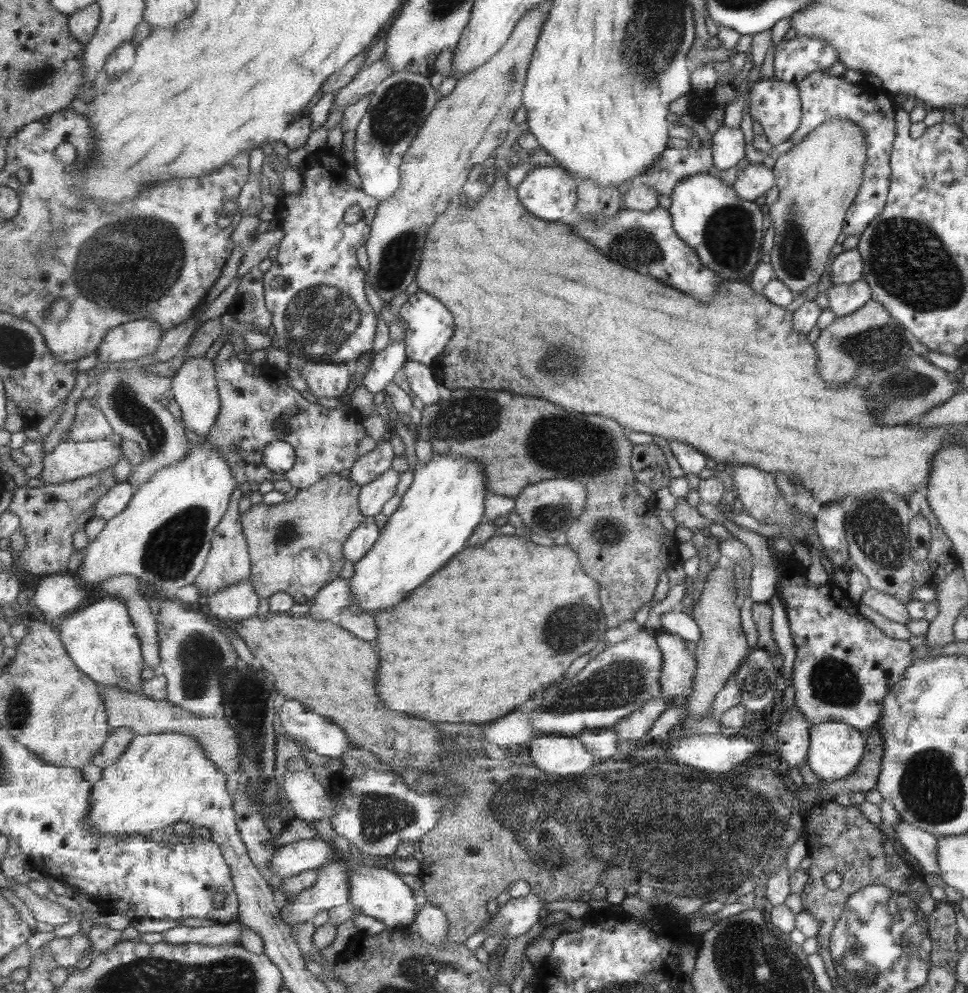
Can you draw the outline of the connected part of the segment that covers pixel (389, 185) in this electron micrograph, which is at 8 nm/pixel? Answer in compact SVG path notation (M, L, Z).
M413 72L393 73L374 90L367 114L356 131L355 140L356 169L361 178L362 189L366 193L379 199L380 202L396 194L401 184L401 165L409 147L412 146L413 140L416 140L421 128L424 128L439 101L439 94L431 86L429 77Z

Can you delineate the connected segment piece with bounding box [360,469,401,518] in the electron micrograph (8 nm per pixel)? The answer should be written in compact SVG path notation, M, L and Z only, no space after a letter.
M391 469L379 476L373 483L362 486L360 494L361 513L365 517L374 517L383 512L383 506L395 496L399 484L399 472Z

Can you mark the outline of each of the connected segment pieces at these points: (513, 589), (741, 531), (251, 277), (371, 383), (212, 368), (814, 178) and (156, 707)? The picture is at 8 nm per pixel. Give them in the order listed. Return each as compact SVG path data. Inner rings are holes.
M515 535L493 536L483 546L485 548L459 552L447 564L447 568L443 568L441 572L437 572L437 576L433 576L433 580L427 580L421 588L417 588L417 592L413 592L413 596L407 602L395 606L389 612L379 614L377 622L379 622L379 628L381 628L381 634L379 634L381 674L379 674L377 688L381 692L381 698L389 704L389 708L393 708L397 712L409 712L409 714L413 714L417 718L425 718L425 720L433 720L433 722L490 724L495 720L499 720L502 716L515 712L517 707L529 702L536 694L563 679L565 672L569 670L569 666L579 656L585 656L599 642L603 642L609 628L600 598L600 584L598 580L585 572L578 552L575 552L571 546L568 544L563 546L554 545L547 548L547 546L535 544L530 539L519 538L519 536Z
M727 519L719 522L736 541L743 542L752 554L752 571L749 581L749 598L754 604L764 604L776 594L775 571L772 560L769 558L767 541L762 537Z
M254 266L239 285L239 292L228 308L243 330L255 330L257 326L269 328L272 324L272 312L266 305L265 272Z
M391 341L388 345L372 358L372 363L362 380L364 386L372 394L383 392L395 378L395 374L406 366L408 356L406 353L407 343Z
M207 357L187 358L174 376L171 392L180 404L184 426L197 435L209 436L222 409L215 361Z
M829 118L799 144L777 156L772 169L778 196L766 207L774 234L768 264L775 279L785 283L789 290L800 293L819 280L835 238L842 231L845 213L856 199L866 150L863 130L855 122Z
M101 686L104 695L104 703L108 709L108 721L113 728L127 727L137 735L161 734L167 732L179 732L195 736L203 744L205 753L209 759L217 765L221 773L233 774L240 770L241 745L239 733L229 724L226 717L197 717L189 710L174 705L168 698L165 700L153 700L144 693L134 693L119 687Z

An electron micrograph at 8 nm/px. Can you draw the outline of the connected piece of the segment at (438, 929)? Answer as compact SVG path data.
M427 901L420 910L413 924L417 932L431 944L449 944L449 921L445 911L432 902Z

